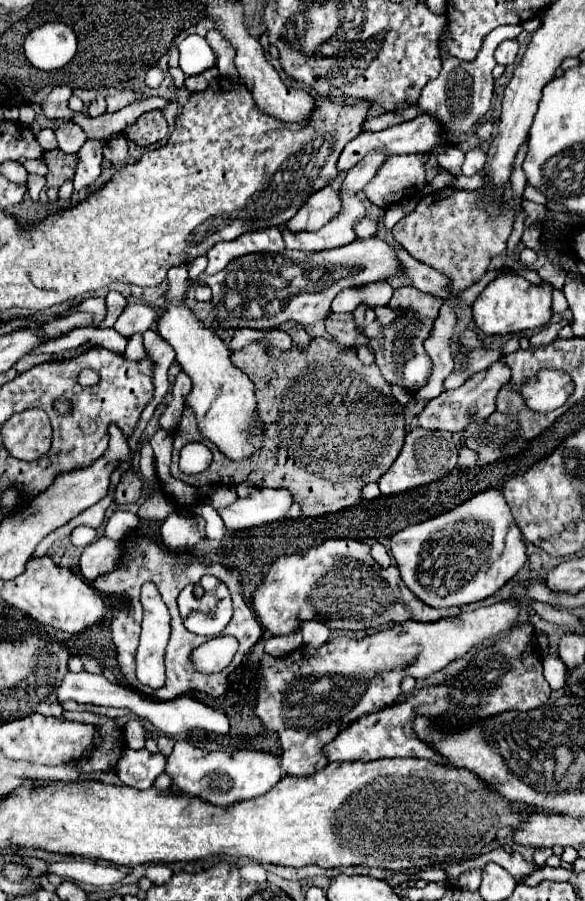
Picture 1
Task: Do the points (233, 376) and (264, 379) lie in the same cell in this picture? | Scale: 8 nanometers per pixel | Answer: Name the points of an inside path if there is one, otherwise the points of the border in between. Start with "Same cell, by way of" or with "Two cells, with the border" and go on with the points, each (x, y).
Two cells, with the border (266, 434), (264, 423), (260, 420), (258, 412), (254, 383), (247, 377), (246, 373), (241, 371), (239, 366), (233, 363), (232, 352)

